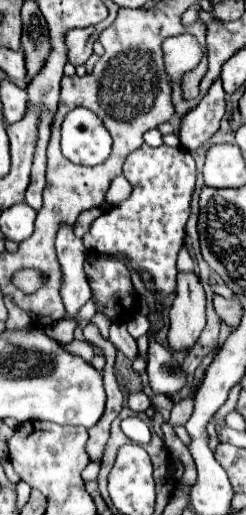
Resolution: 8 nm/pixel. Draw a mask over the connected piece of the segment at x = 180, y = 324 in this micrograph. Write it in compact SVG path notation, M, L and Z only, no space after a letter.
M178 272L176 298L170 306L168 340L172 350L188 350L206 326L204 288L196 272Z

